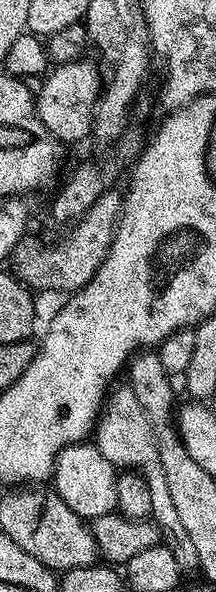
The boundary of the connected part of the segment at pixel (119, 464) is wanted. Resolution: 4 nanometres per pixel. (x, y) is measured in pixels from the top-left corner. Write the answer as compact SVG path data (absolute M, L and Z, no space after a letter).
M128 386L116 388L108 393L107 403L97 421L95 429L97 449L103 454L103 458L107 458L107 462L113 464L114 468L138 472L143 477L147 482L147 490L151 493L151 519L175 554L175 562L179 562L183 570L196 569L195 545L191 542L191 538L187 538L187 530L183 530L183 522L175 511L171 489L168 488L167 478L163 475L163 462L159 462L157 435L153 432L151 422L143 406L139 406L139 398L135 398L133 391Z

